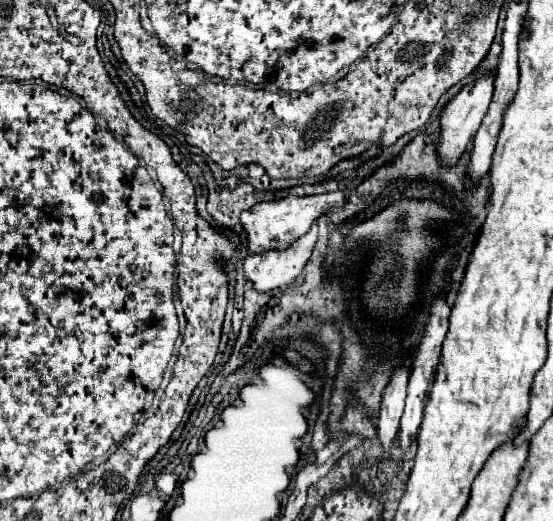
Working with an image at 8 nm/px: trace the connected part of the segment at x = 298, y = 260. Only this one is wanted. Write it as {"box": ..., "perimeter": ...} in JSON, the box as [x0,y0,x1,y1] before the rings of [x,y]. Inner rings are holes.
{"box":[243,226,317,292],"perimeter":[[[313,226],[309,234],[297,238],[297,242],[289,246],[289,250],[247,256],[243,260],[245,278],[253,284],[257,292],[269,292],[291,284],[311,258],[315,242],[317,242],[317,226]]]}

